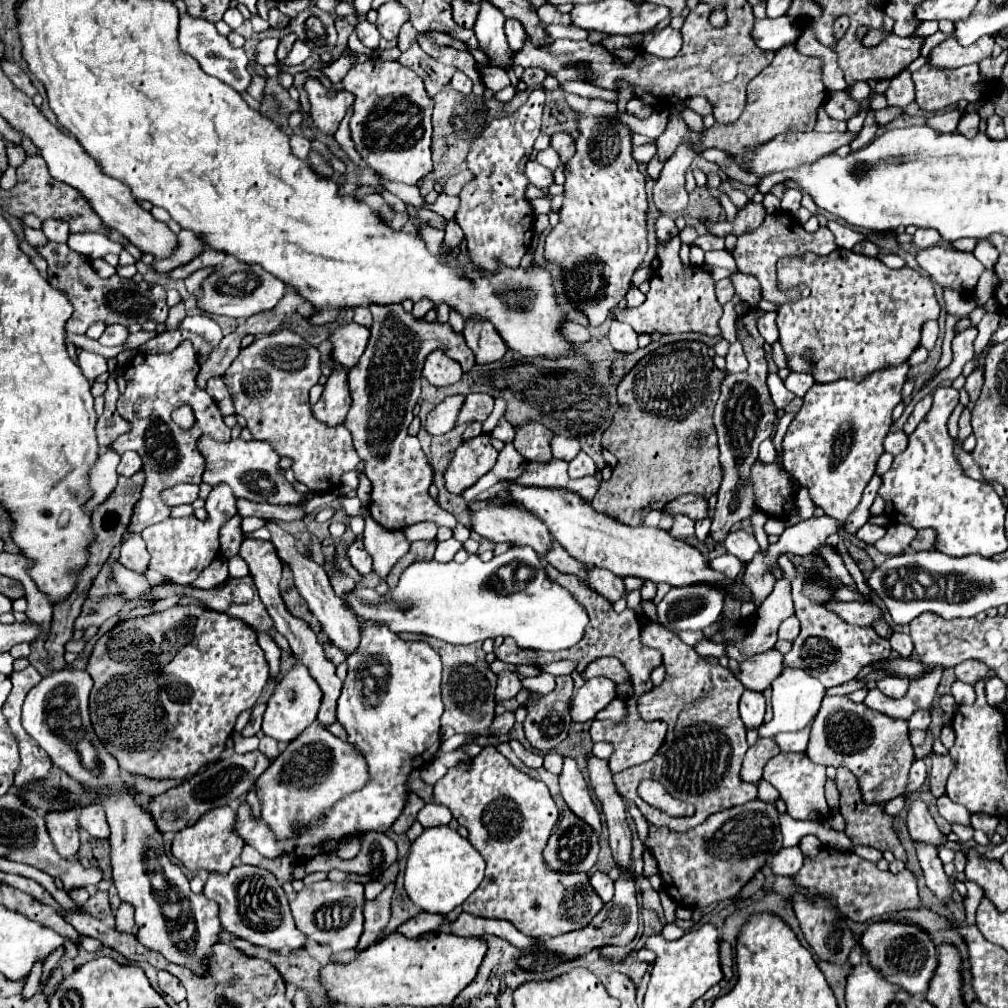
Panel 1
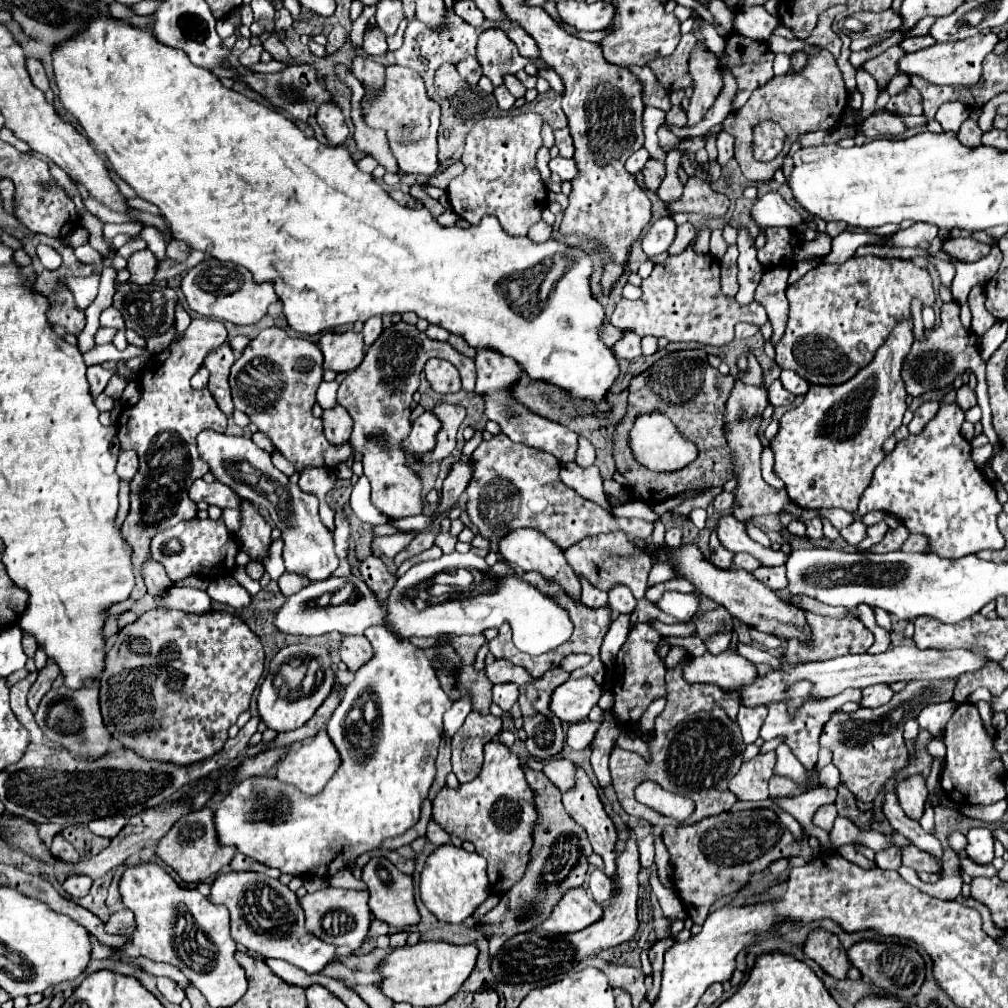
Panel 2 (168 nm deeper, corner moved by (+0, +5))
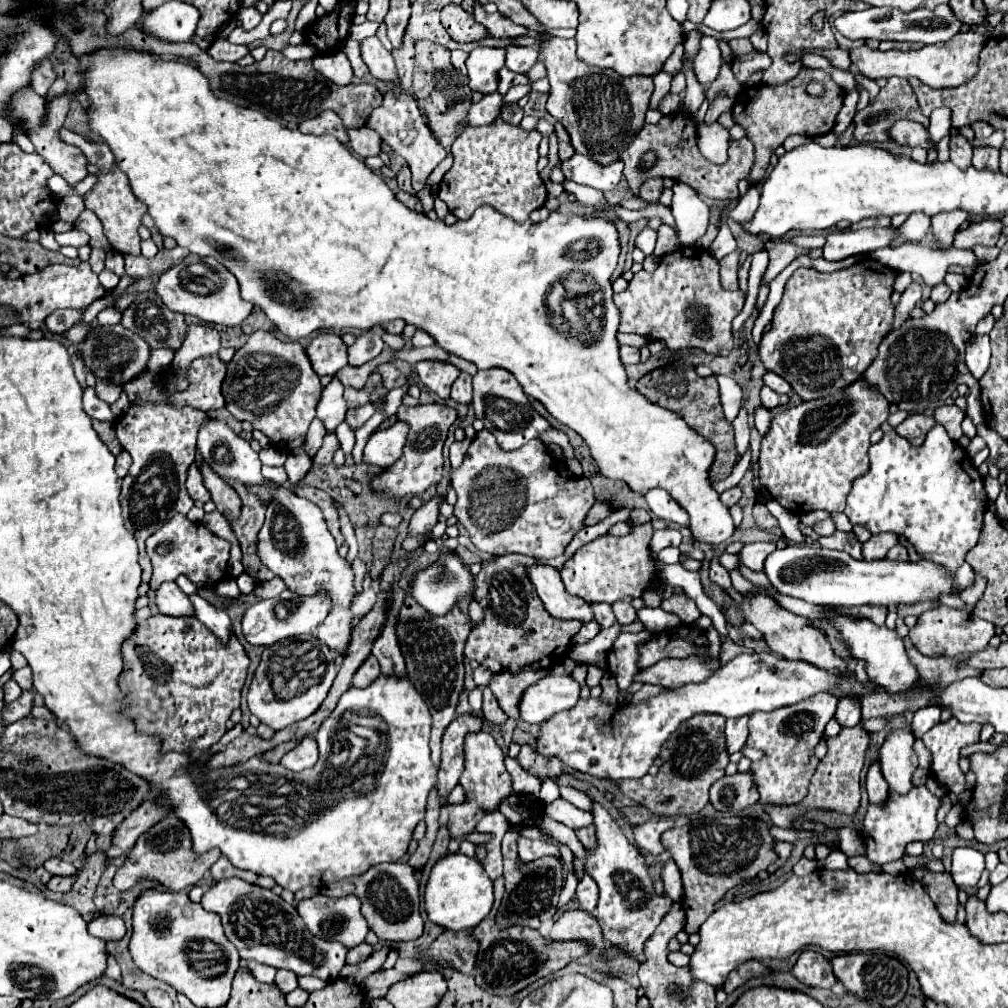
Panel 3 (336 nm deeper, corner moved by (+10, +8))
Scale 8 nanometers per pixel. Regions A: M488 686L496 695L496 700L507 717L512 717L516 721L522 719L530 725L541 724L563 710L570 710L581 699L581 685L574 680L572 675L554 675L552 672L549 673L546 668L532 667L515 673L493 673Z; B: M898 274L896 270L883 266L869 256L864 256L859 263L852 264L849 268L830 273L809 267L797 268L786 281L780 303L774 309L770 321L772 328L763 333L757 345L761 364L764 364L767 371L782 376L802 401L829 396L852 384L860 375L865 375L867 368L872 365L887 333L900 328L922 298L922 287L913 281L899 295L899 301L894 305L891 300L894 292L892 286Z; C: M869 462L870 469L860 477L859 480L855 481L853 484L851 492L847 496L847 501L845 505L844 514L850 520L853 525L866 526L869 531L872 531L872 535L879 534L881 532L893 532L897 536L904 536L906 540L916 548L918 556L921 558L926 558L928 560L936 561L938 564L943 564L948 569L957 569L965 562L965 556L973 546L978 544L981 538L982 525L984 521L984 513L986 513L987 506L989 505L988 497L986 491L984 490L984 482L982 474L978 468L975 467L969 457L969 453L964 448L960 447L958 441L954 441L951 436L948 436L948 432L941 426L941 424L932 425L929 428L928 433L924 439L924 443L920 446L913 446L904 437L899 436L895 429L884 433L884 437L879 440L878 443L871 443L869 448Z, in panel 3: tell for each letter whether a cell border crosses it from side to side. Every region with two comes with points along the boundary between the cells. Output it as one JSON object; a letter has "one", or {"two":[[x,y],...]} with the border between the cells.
{"A":{"two":[[549,674],[538,679],[521,696],[519,701],[521,718]]},"B":{"two":[[895,305],[892,312],[892,321],[888,328],[889,332]]},"C":"one"}

